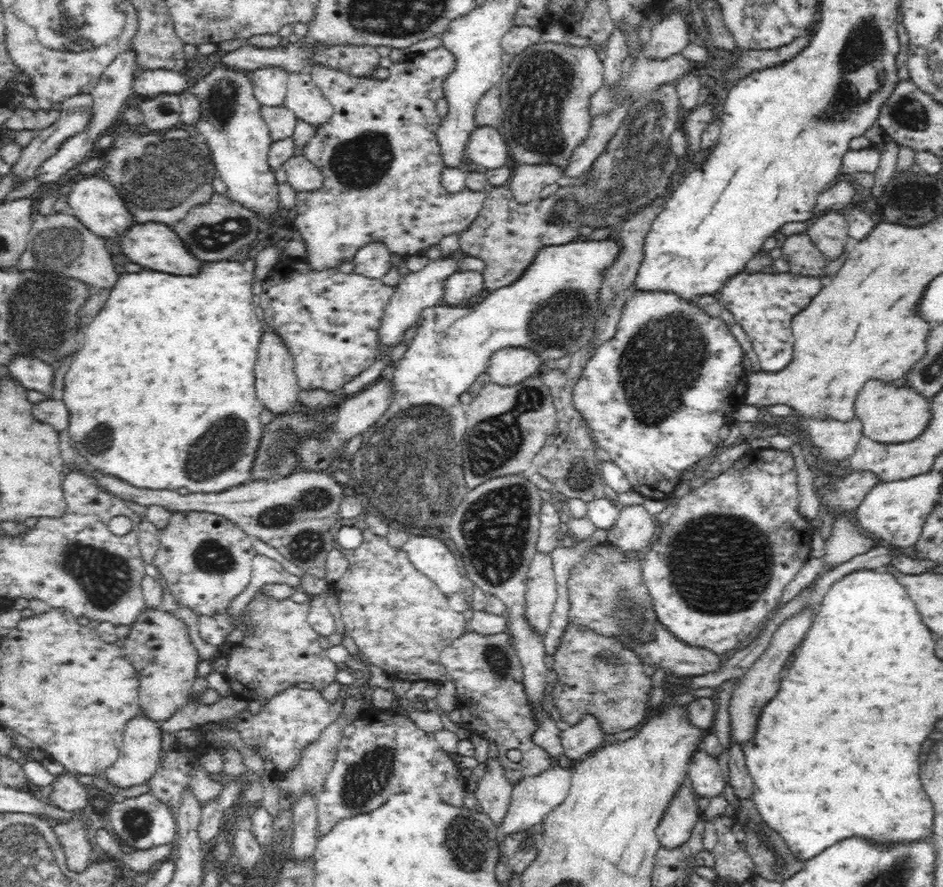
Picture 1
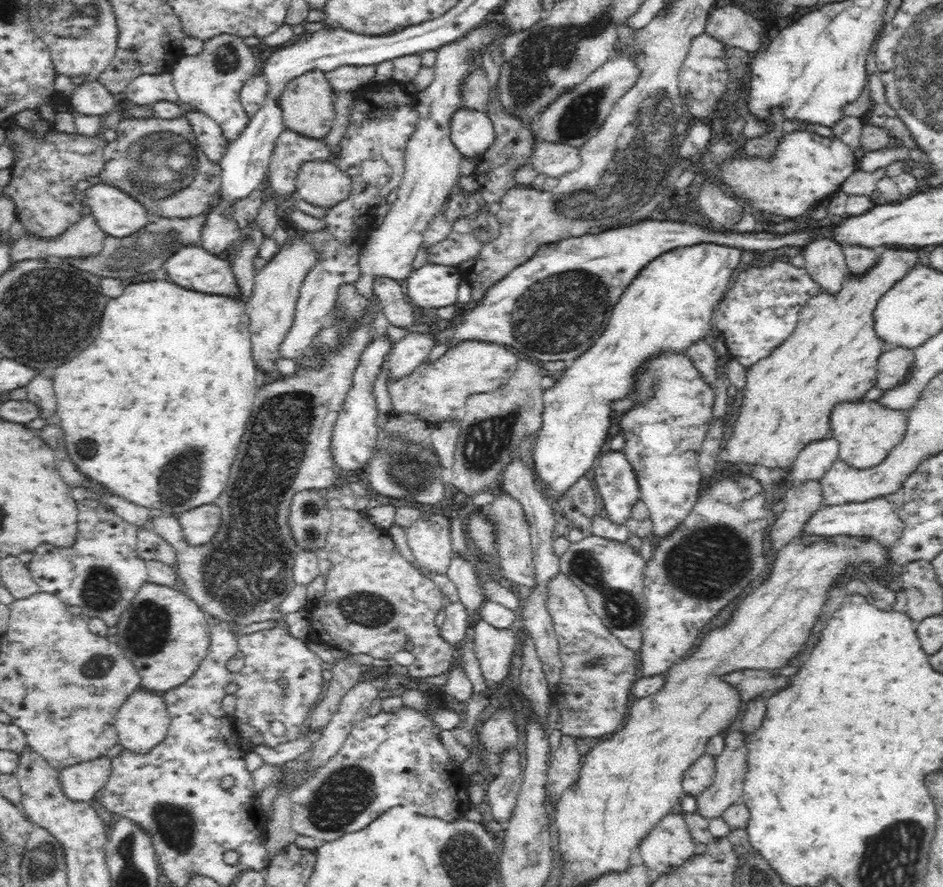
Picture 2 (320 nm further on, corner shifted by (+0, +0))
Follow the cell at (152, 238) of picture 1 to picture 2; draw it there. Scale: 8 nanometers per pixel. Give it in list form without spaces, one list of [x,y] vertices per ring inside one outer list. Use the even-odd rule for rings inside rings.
[[[184,246],[162,264],[163,270],[168,274],[166,280],[182,288],[193,289],[208,295],[232,297],[232,299],[238,299],[241,296],[231,265],[226,260],[220,260],[216,255],[212,255],[201,246]]]

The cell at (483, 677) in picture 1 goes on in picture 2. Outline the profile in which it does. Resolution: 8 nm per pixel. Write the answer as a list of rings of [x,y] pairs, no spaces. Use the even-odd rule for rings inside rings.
[[[482,620],[471,625],[474,629],[473,648],[488,689],[502,688],[502,680],[508,676],[513,662],[518,630],[494,628]]]

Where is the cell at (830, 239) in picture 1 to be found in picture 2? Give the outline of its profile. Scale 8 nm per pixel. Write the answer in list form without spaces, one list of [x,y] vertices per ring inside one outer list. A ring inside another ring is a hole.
[[[817,239],[802,251],[805,259],[805,270],[817,282],[822,293],[836,295],[840,292],[846,276],[849,275],[848,266],[844,257],[843,248],[830,239]]]

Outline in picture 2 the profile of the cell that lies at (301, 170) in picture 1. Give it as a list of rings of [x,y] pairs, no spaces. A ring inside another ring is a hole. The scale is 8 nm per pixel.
[[[310,161],[300,167],[295,186],[298,198],[324,209],[348,198],[352,179],[332,162]]]

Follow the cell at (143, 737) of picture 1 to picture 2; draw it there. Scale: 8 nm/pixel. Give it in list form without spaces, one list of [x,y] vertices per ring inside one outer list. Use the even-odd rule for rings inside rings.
[[[138,687],[126,700],[116,714],[115,728],[118,741],[124,750],[137,754],[146,754],[152,748],[161,744],[171,726],[171,719],[167,714],[167,706],[162,693],[152,692],[144,687]]]

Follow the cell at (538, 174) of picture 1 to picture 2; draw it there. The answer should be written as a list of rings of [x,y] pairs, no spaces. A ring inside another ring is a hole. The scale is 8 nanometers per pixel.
[[[538,140],[530,156],[530,165],[539,174],[552,178],[561,177],[579,167],[581,158],[579,148],[566,143],[553,143]]]

